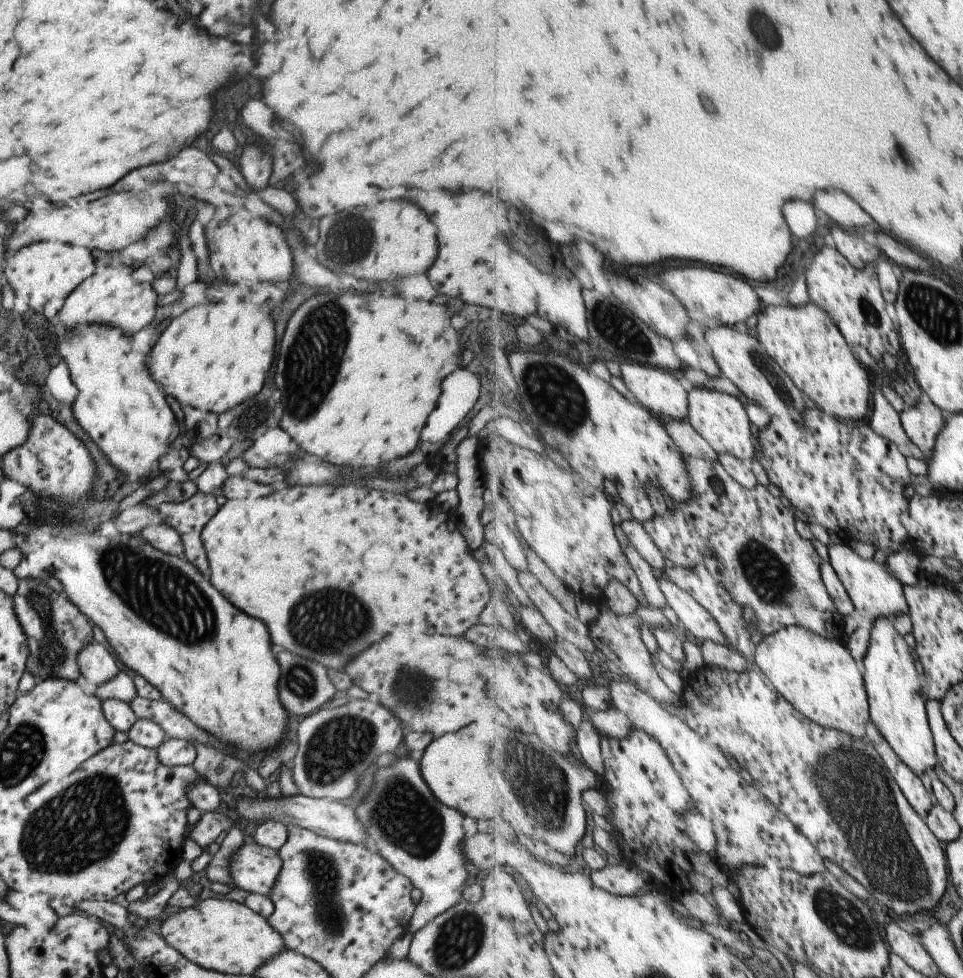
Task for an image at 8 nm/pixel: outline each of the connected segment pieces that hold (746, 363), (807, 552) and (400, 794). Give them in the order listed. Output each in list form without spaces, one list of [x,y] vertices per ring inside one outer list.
[[[720,325],[714,328],[707,328],[704,331],[704,342],[714,354],[721,374],[725,375],[731,382],[734,382],[741,390],[744,398],[749,402],[761,405],[771,416],[780,416],[784,419],[800,421],[802,414],[807,412],[807,396],[802,388],[779,366],[779,361],[771,356],[770,352],[759,342],[759,335],[749,332],[742,327]]]
[[[686,455],[685,462],[686,468],[689,469],[690,472],[690,478],[695,482],[696,497],[691,502],[679,504],[675,502],[674,505],[669,504],[669,515],[656,515],[651,520],[646,520],[644,522],[644,527],[653,537],[654,543],[661,549],[665,558],[667,558],[667,560],[673,560],[675,566],[693,568],[693,566],[703,566],[703,564],[709,560],[709,556],[715,556],[715,558],[719,560],[719,566],[721,566],[721,582],[725,584],[736,599],[741,599],[739,602],[743,604],[744,607],[749,608],[749,610],[753,612],[752,622],[759,635],[775,634],[775,632],[779,632],[781,628],[787,628],[787,626],[801,626],[802,628],[807,628],[807,630],[818,633],[820,636],[829,637],[830,640],[841,640],[843,634],[846,634],[846,622],[844,616],[839,612],[835,601],[831,598],[828,588],[825,586],[820,569],[820,564],[823,560],[819,556],[817,549],[813,546],[812,541],[804,540],[801,534],[799,534],[796,527],[795,516],[793,516],[793,512],[789,510],[790,508],[785,506],[785,504],[776,496],[773,496],[770,488],[766,487],[764,484],[759,483],[752,489],[745,488],[738,480],[735,480],[725,468],[723,468],[723,465],[719,461],[713,462],[707,459]]]
[[[412,754],[399,756],[390,766],[377,767],[373,774],[374,782],[371,782],[367,794],[357,806],[352,808],[356,821],[362,825],[368,837],[368,847],[386,860],[400,875],[407,878],[420,895],[406,928],[410,934],[417,932],[417,929],[427,924],[427,921],[434,916],[455,906],[462,898],[463,888],[469,882],[475,883],[477,878],[475,872],[468,866],[461,848],[461,842],[468,831],[468,822],[462,814],[435,800],[435,796],[429,792],[429,788],[421,778],[417,757]]]

